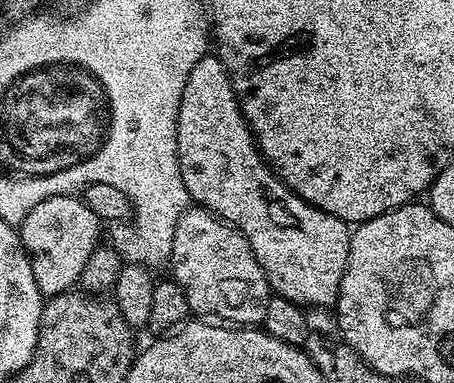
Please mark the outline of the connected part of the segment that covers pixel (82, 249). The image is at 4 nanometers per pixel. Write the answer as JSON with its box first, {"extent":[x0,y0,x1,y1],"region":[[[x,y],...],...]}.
{"extent":[17,196,101,297],"region":[[[54,196],[29,210],[17,231],[23,239],[27,257],[31,259],[33,278],[37,278],[37,286],[44,297],[72,291],[78,285],[81,270],[85,270],[85,262],[89,262],[89,254],[93,254],[100,243],[99,228],[101,222],[93,210],[75,196]]]}

